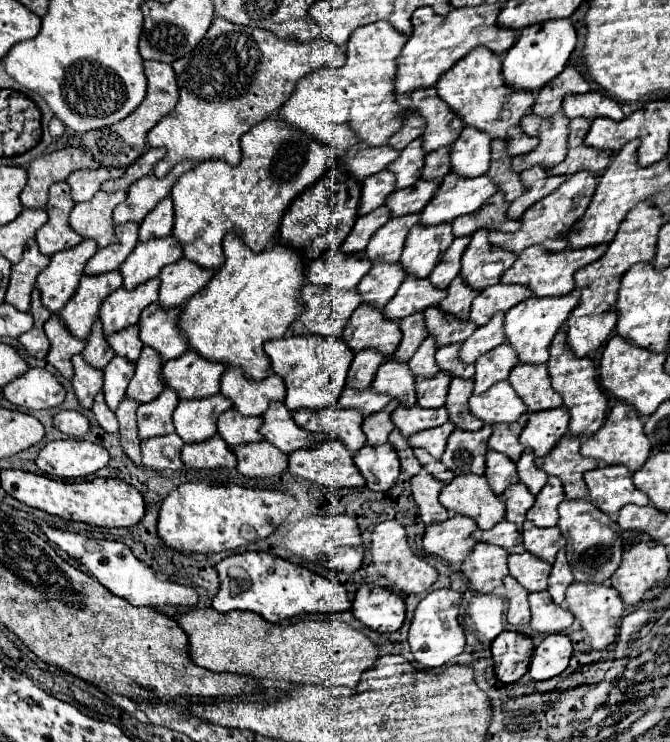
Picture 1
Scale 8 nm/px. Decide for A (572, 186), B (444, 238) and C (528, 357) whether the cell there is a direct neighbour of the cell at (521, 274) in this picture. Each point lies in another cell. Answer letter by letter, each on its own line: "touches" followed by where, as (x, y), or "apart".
A: touches (542, 247)
B: apart
C: touches (551, 296)

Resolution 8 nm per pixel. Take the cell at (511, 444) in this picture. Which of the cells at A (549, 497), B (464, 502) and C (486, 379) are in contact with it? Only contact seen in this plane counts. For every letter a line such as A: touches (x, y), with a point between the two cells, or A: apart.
A: apart
B: apart
C: apart

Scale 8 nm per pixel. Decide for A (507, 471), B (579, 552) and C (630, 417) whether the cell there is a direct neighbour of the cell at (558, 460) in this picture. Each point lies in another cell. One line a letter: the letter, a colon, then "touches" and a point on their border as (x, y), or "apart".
A: apart
B: touches (575, 500)
C: touches (587, 456)

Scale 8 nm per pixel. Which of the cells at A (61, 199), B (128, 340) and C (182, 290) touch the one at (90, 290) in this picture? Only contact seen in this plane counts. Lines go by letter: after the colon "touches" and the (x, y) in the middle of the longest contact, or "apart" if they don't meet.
A: apart
B: apart
C: apart

